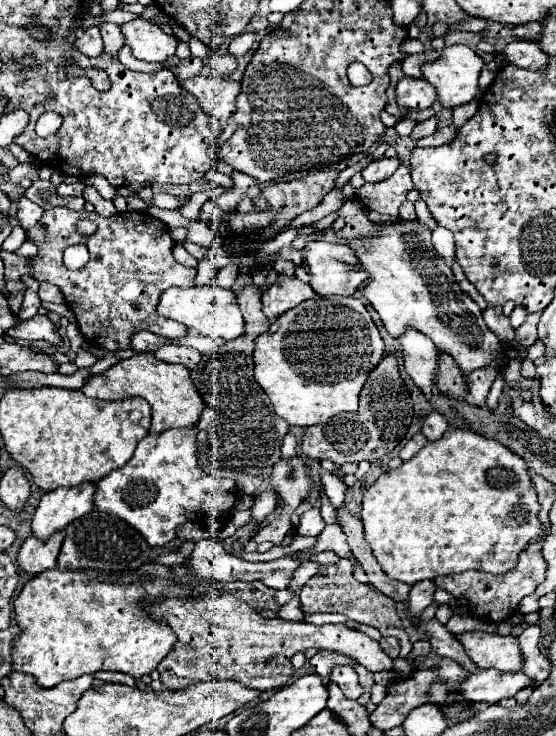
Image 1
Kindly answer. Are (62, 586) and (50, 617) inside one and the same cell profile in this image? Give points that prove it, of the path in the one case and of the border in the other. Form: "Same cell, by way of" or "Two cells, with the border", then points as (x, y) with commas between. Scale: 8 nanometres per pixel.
Same cell, by way of (59, 602)

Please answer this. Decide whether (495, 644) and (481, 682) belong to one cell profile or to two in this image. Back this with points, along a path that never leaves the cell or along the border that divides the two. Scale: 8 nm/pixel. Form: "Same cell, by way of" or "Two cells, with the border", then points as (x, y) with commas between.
Two cells, with the border (477, 670), (486, 670), (491, 668), (505, 672), (522, 670)

